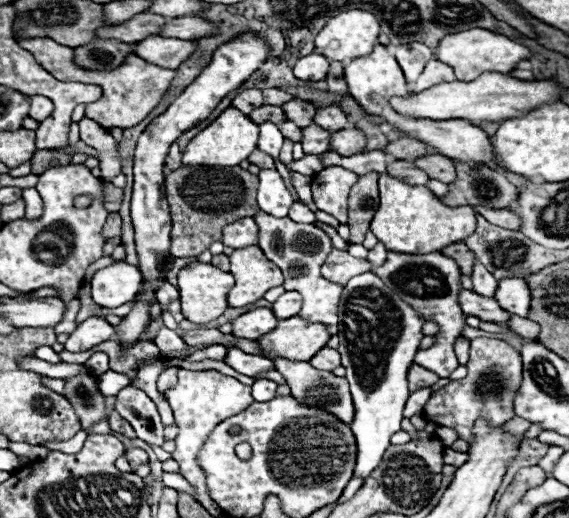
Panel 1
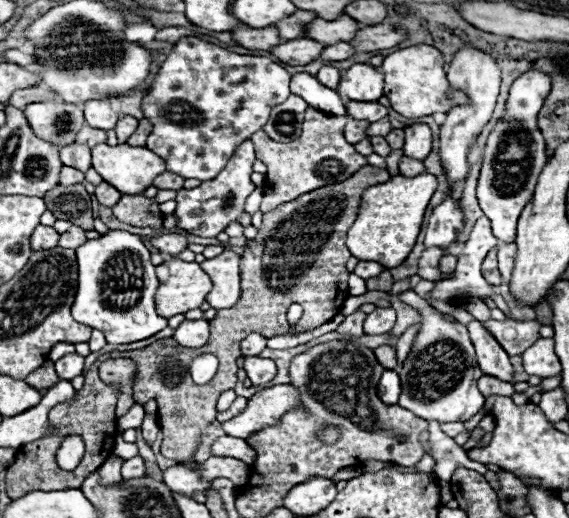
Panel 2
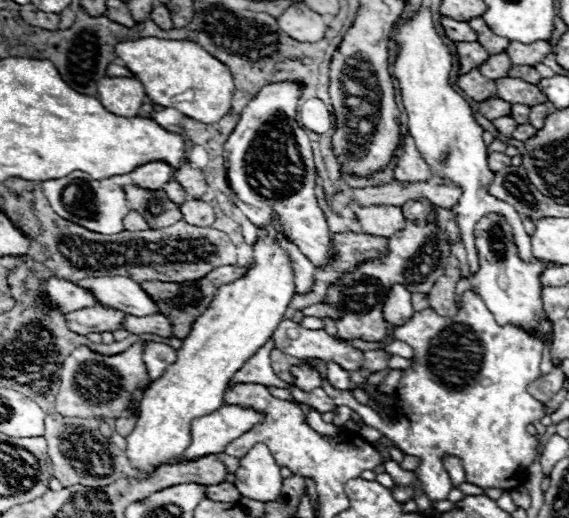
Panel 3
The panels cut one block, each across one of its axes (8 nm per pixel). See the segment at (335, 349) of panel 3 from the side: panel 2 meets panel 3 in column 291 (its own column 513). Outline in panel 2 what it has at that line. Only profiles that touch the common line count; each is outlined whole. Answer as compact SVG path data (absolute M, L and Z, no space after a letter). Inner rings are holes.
M486 320L482 322L500 342L500 346L510 354L522 354L524 350L528 350L538 338L540 338L540 328L542 324L538 320Z

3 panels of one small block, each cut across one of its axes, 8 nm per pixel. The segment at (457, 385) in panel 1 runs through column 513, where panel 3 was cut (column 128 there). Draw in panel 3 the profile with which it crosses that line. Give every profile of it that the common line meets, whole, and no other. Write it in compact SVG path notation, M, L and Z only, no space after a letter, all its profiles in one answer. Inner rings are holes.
M144 340L134 342L128 350L104 356L96 354L86 346L74 348L74 352L64 360L62 372L60 372L60 388L56 396L56 410L62 416L70 418L130 418L136 416L136 412L130 412L130 398L136 392L136 388L146 390L150 384L146 366L142 362L144 354Z

